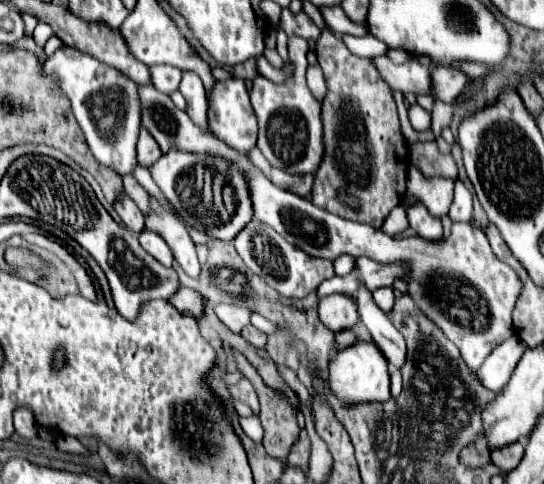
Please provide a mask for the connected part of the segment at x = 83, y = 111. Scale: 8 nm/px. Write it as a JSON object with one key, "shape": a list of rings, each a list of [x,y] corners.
{"shape":[[[63,45],[59,49],[50,59],[46,59],[42,63],[42,75],[54,79],[58,89],[70,99],[72,113],[84,131],[84,137],[86,137],[86,143],[88,143],[92,155],[102,165],[114,167],[120,175],[132,173],[132,169],[136,165],[136,141],[138,141],[138,131],[140,131],[140,121],[142,121],[142,103],[138,97],[138,85],[128,75],[124,75],[122,71],[118,71],[114,67],[108,67],[106,63],[90,61],[90,55],[86,55],[78,49],[67,45]]]}

